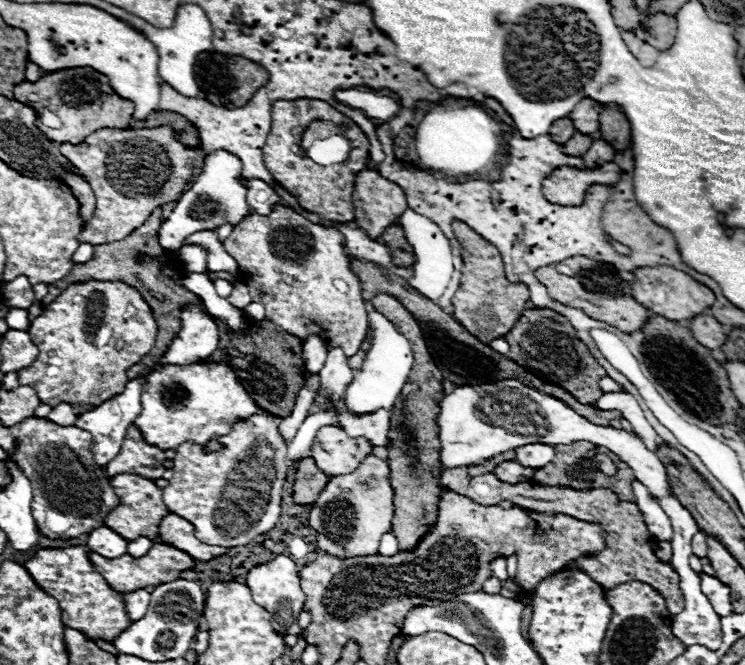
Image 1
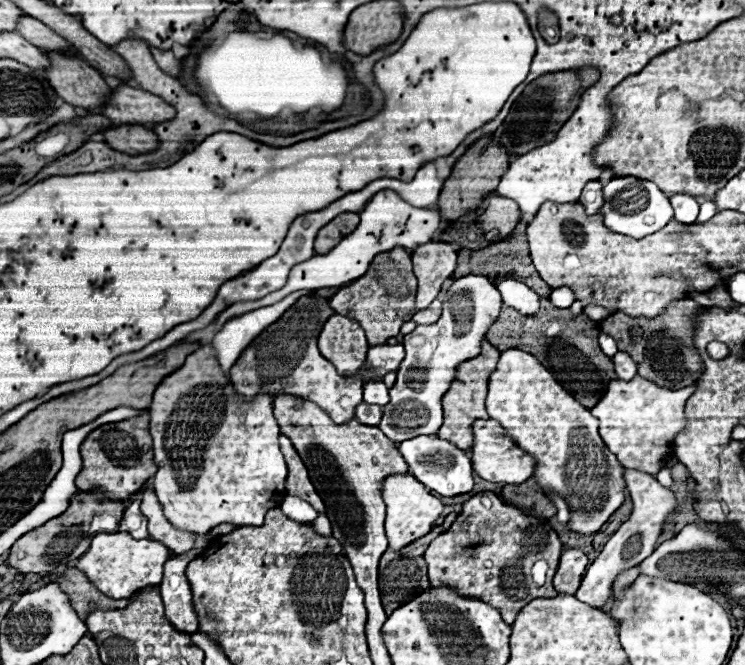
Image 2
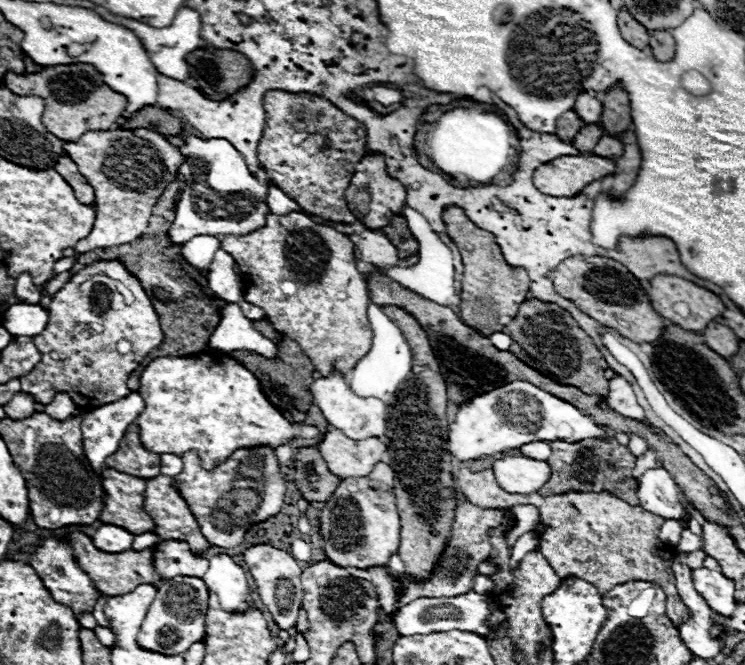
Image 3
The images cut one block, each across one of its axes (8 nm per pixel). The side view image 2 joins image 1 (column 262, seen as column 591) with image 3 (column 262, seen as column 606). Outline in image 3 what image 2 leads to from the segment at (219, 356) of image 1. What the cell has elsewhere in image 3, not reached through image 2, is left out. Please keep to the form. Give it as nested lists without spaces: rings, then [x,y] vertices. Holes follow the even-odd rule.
[[[282,336],[282,344],[278,346],[278,360],[266,360],[264,356],[254,354],[254,352],[246,352],[246,350],[230,352],[230,356],[236,358],[248,370],[252,370],[252,374],[256,374],[256,378],[260,378],[260,384],[264,386],[264,392],[268,394],[270,402],[274,402],[274,406],[290,422],[304,422],[306,420],[306,414],[308,414],[310,404],[312,404],[310,384],[314,382],[314,378],[312,378],[314,366],[296,342],[292,342],[288,336]]]

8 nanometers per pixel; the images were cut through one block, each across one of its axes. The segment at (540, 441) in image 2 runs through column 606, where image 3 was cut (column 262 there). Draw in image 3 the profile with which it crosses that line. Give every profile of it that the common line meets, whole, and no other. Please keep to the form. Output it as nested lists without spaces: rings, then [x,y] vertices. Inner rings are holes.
[[[238,450],[214,470],[204,470],[196,454],[182,456],[184,470],[176,476],[180,494],[188,500],[188,508],[198,520],[200,532],[212,546],[232,548],[244,540],[244,532],[270,516],[276,516],[284,506],[286,484],[274,450]]]

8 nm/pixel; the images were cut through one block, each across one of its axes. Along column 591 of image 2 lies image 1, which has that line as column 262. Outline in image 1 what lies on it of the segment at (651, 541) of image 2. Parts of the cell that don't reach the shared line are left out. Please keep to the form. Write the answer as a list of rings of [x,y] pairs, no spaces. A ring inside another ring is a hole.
[[[280,554],[272,562],[252,568],[248,578],[246,578],[246,586],[250,588],[252,598],[260,606],[268,608],[268,612],[272,614],[272,618],[274,618],[272,626],[274,626],[276,632],[280,632],[282,636],[288,636],[288,634],[306,634],[298,626],[298,620],[296,620],[298,614],[302,612],[302,606],[304,606],[304,592],[302,592],[300,582],[298,582],[298,566],[294,564],[294,560],[290,560],[288,556]]]

